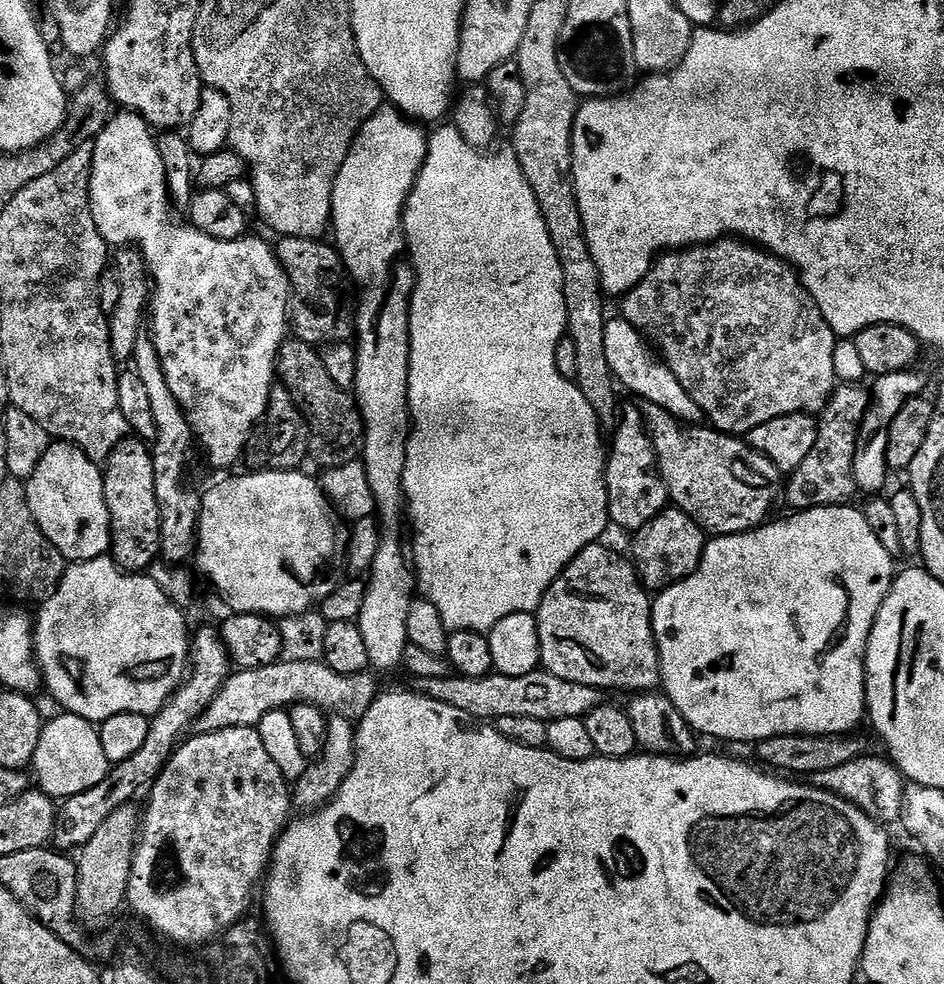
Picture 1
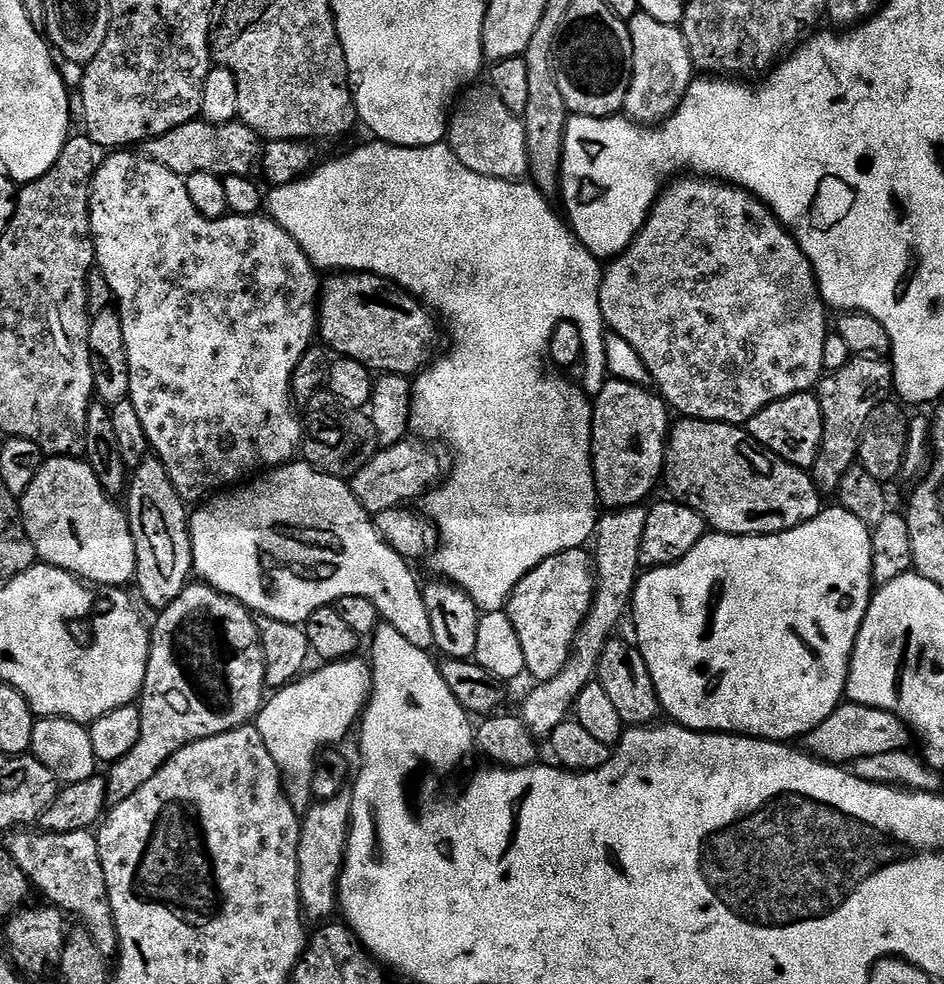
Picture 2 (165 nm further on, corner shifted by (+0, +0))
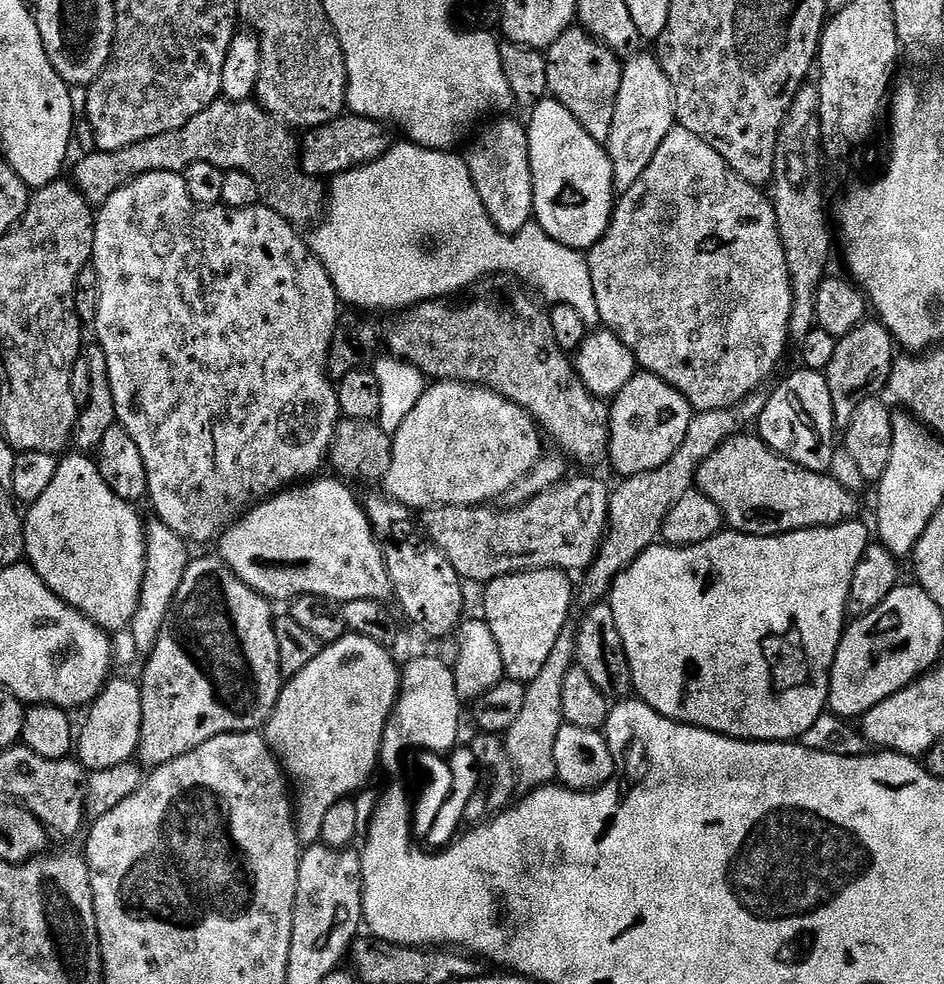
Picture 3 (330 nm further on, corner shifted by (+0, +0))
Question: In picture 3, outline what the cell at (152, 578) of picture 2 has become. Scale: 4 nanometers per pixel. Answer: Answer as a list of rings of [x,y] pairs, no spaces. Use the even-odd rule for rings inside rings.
[[[152,518],[147,521],[144,530],[144,545],[148,548],[148,562],[144,565],[144,585],[140,591],[138,610],[132,619],[130,631],[135,637],[141,657],[148,658],[151,652],[153,655],[157,651],[162,639],[162,626],[170,614],[170,606],[176,600],[178,586],[182,586],[182,578],[190,563],[190,544],[176,534],[166,522]]]

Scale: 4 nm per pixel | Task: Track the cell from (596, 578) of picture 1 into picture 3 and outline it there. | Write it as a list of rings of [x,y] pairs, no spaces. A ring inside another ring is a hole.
[[[543,568],[529,572],[515,572],[492,580],[484,589],[484,612],[482,619],[490,626],[490,632],[498,641],[498,650],[502,653],[504,676],[509,680],[516,680],[519,684],[527,685],[534,678],[538,678],[542,666],[546,666],[546,658],[550,658],[550,650],[554,650],[554,642],[562,634],[564,628],[569,627],[568,615],[574,604],[574,580],[566,572],[557,568]]]

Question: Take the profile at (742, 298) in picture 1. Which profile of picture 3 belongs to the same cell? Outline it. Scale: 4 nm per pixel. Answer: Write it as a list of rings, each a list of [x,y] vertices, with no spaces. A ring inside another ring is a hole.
[[[674,126],[666,138],[662,138],[662,146],[650,158],[650,166],[642,170],[642,178],[634,182],[619,197],[612,213],[612,223],[608,225],[606,234],[592,248],[587,249],[586,259],[590,270],[590,282],[594,286],[594,302],[598,306],[599,323],[620,339],[634,354],[637,365],[643,371],[662,378],[696,412],[709,412],[723,408],[735,408],[749,394],[763,389],[764,383],[772,376],[772,371],[780,364],[784,351],[790,345],[790,329],[792,327],[792,283],[790,272],[786,266],[785,250],[778,234],[778,222],[774,218],[774,206],[767,195],[764,196],[757,185],[746,182],[733,168],[698,134],[690,134],[690,130]]]

